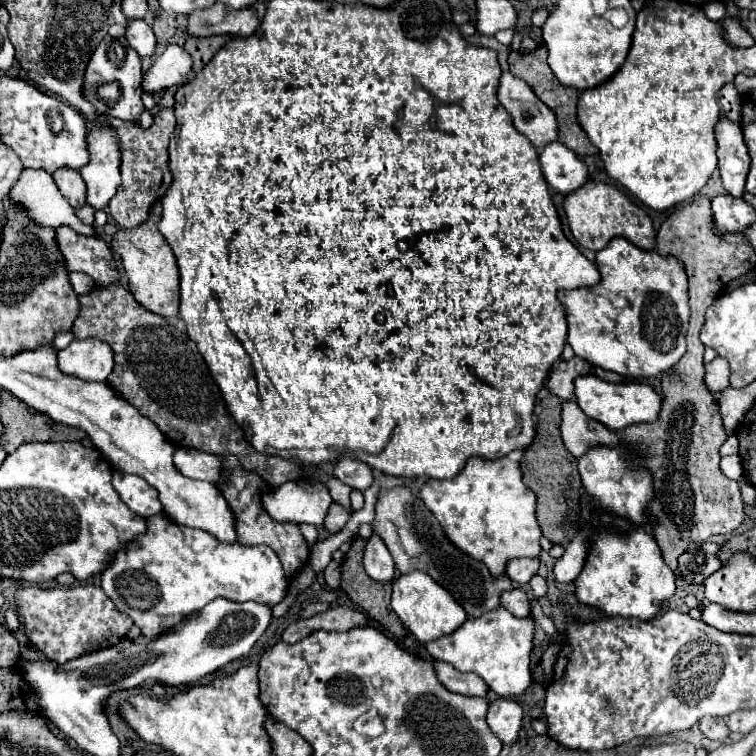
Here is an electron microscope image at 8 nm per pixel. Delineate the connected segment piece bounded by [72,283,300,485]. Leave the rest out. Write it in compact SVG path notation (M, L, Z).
M118 283L110 285L106 289L96 287L94 291L90 291L84 297L78 297L78 299L80 299L82 309L80 309L80 315L78 315L78 319L72 327L74 339L96 337L96 339L102 339L110 345L110 349L114 353L114 371L108 377L108 385L120 397L124 397L130 405L134 405L144 417L148 417L168 437L168 441L174 441L176 445L200 449L200 451L206 451L206 453L224 455L224 457L234 455L246 471L258 473L270 485L282 485L290 479L294 481L294 479L300 477L298 475L298 465L294 461L272 457L272 455L262 455L244 439L242 429L230 417L230 413L226 409L226 403L220 395L220 389L216 387L214 379L210 377L208 367L206 367L196 343L188 339L186 331L176 329L168 319L144 309L132 297L132 293L126 291Z

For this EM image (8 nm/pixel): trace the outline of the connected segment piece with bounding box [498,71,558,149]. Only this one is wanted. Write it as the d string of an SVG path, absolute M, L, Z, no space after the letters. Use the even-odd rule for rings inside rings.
M510 71L500 75L498 101L512 115L514 127L526 135L536 149L558 139L556 115L534 95L526 81Z

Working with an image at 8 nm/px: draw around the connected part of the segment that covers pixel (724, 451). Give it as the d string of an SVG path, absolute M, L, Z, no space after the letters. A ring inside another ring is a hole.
M730 435L730 437L726 439L726 443L720 447L720 455L722 457L727 455L738 455L738 451L740 451L740 443L738 443L738 439L736 439L734 435Z

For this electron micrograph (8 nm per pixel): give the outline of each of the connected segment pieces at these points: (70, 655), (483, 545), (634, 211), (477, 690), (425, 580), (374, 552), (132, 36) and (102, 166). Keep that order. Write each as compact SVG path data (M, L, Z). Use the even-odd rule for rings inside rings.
M80 585L70 589L20 589L16 593L18 611L24 617L26 635L30 641L50 659L60 665L66 661L112 647L120 643L130 627L134 625L132 619L116 609L110 597L102 593L100 587L94 585Z
M470 457L466 467L448 481L426 481L420 499L440 521L446 539L474 561L482 561L492 577L502 577L510 559L540 555L542 527L536 519L536 495L522 481L518 461Z
M586 181L582 187L566 195L564 211L566 211L568 225L574 239L586 249L592 249L592 251L604 249L612 237L624 237L640 249L654 249L656 245L652 219L646 215L642 207L632 203L622 191L618 191L612 185Z
M436 661L434 669L440 683L452 693L460 693L464 697L486 697L490 691L482 677L476 677L472 673L456 673L452 665L440 665L440 661Z
M428 573L400 575L392 583L392 603L390 605L392 605L394 613L400 617L400 621L406 625L406 629L420 643L428 643L428 641L446 637L446 635L454 633L468 619L464 609L460 609L460 605L456 605L456 599L448 591L444 591L444 587L440 587L432 577L428 577Z
M372 533L372 537L368 539L366 551L364 551L364 569L376 581L390 583L394 579L396 567L394 567L392 555L378 533Z
M130 21L126 27L126 39L140 57L152 57L156 53L156 37L146 21Z
M86 121L90 161L80 169L86 183L86 203L94 209L104 209L116 195L120 185L120 151L116 135L100 123Z

